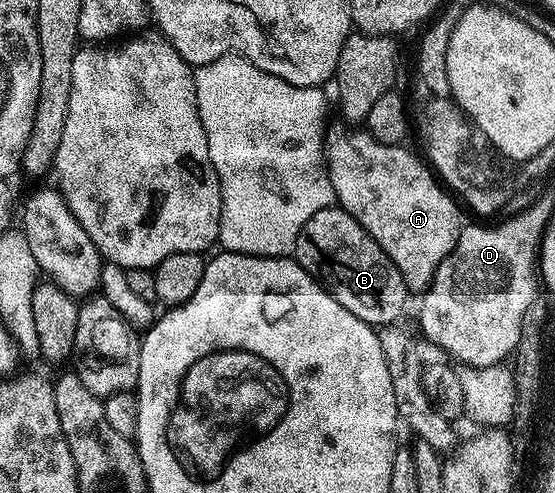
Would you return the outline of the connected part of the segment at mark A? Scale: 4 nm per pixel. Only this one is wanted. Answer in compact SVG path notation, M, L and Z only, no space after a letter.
M351 124L342 125L328 125L323 136L323 157L334 201L342 206L345 212L349 212L349 216L353 216L357 224L361 224L361 228L365 228L365 232L369 232L369 236L377 240L377 244L381 244L389 260L397 264L408 291L426 291L435 278L441 260L445 260L445 256L449 256L455 250L461 229L460 203L455 203L450 198L451 194L441 185L440 179L428 169L424 159L419 156L414 158L406 150L406 145L386 146L367 133L366 129L356 128Z

